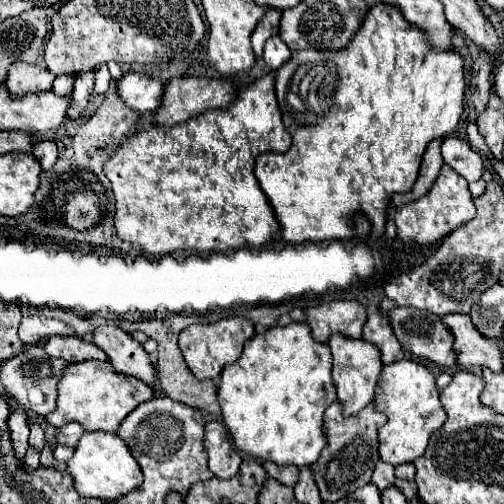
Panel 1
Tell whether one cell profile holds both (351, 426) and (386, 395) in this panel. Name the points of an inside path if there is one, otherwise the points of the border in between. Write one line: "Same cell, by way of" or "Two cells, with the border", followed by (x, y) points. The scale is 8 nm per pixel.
Two cells, with the border (374, 400), (376, 401), (376, 408), (378, 408), (378, 410), (381, 413), (384, 413), (386, 415), (386, 423), (378, 430), (378, 452), (380, 460)

